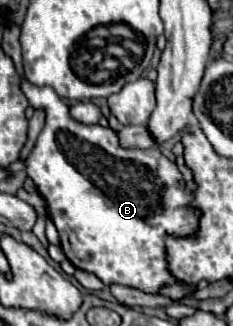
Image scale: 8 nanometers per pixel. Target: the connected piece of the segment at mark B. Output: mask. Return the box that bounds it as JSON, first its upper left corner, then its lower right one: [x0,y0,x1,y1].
[20,79,200,293]

